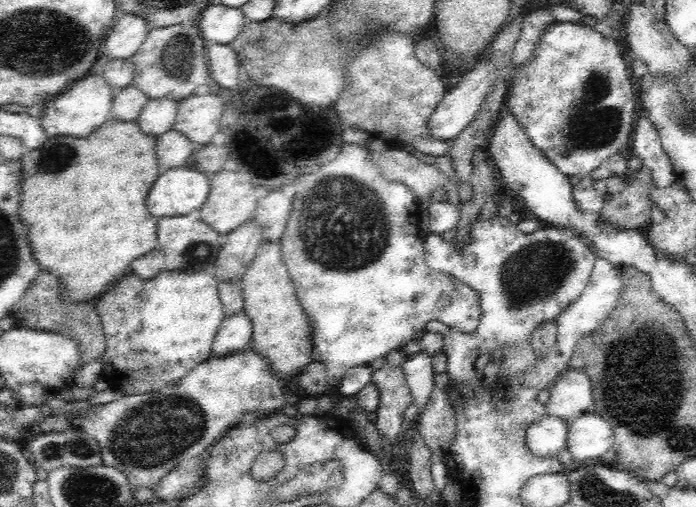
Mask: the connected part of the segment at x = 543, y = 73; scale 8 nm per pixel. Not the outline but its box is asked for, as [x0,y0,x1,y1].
[505,21,640,175]

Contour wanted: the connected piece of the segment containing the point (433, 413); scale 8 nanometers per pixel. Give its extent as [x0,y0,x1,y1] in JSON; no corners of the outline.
[418,385,456,450]

